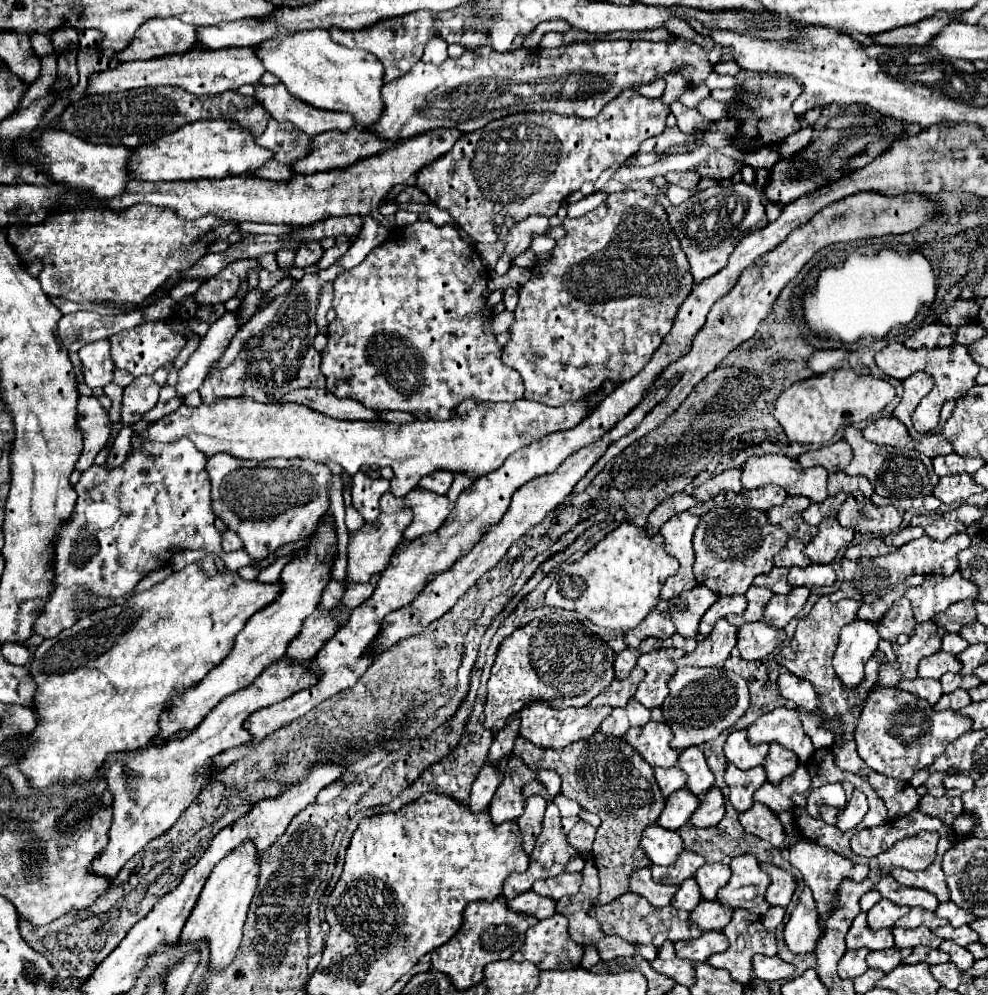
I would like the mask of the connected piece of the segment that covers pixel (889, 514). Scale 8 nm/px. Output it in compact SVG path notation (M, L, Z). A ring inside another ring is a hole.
M853 491L837 511L837 521L843 527L861 533L895 533L901 525L901 515L895 507L879 507Z

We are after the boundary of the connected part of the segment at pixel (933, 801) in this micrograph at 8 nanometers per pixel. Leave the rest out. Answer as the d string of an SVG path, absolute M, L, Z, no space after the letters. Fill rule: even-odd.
M925 795L921 797L921 803L919 803L919 809L925 811L927 815L933 815L933 817L939 817L945 825L953 825L953 819L964 811L963 803L960 797L949 797L943 795L942 797L933 797L931 795Z

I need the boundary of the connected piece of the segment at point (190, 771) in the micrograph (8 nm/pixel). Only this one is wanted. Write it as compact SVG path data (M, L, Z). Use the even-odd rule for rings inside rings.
M283 657L271 663L249 687L225 697L187 737L169 741L169 745L163 747L110 754L102 768L107 775L108 788L113 793L113 825L109 829L109 845L93 861L91 871L107 879L115 879L119 869L137 851L141 851L151 839L169 831L193 799L197 799L215 773L213 757L227 749L249 745L253 735L245 731L243 723L251 713L287 699L293 691L313 687L313 683L317 683L317 675L309 675L309 663L285 663Z

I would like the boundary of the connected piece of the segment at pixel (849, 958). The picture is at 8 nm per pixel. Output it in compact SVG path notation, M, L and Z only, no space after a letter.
M847 949L847 953L839 961L839 975L841 979L855 979L865 973L867 969L867 957L869 949Z

